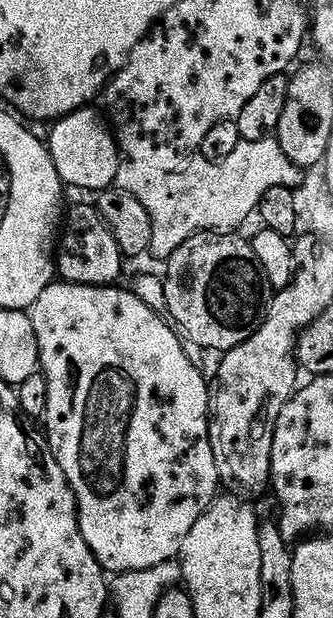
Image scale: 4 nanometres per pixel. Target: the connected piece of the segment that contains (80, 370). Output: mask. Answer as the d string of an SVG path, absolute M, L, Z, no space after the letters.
M53 283L46 287L46 291L42 291L42 295L38 295L38 299L30 310L34 331L38 335L42 376L48 380L48 412L46 414L48 448L52 450L57 463L62 467L76 496L76 512L80 514L82 535L90 551L108 575L142 571L150 567L158 567L158 563L166 563L179 558L186 543L186 535L190 535L194 523L198 523L198 519L216 500L218 490L221 488L220 472L212 450L214 437L210 432L209 382L208 385L204 382L203 375L196 370L195 363L188 358L181 334L161 314L155 313L150 306L142 303L140 296L131 288L120 288L116 285Z

